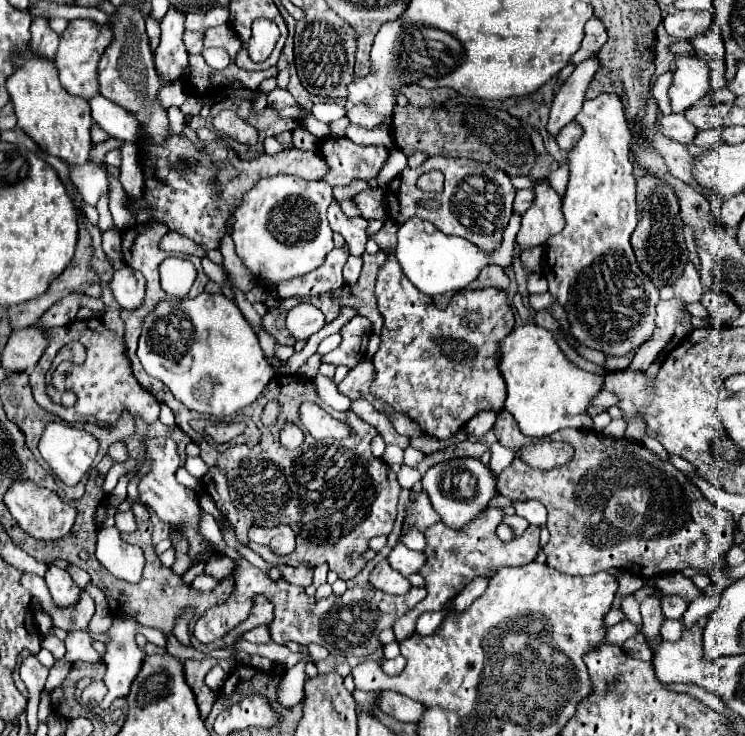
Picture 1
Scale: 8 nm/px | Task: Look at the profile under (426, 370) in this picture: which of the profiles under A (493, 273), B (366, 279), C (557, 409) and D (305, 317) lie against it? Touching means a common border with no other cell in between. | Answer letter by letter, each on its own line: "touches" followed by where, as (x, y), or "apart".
A: touches (485, 287)
B: touches (376, 296)
C: touches (499, 369)
D: apart

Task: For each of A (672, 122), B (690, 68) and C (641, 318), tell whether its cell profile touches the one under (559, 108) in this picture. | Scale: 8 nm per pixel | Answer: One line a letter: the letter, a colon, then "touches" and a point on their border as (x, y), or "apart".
A: apart
B: apart
C: touches (580, 110)

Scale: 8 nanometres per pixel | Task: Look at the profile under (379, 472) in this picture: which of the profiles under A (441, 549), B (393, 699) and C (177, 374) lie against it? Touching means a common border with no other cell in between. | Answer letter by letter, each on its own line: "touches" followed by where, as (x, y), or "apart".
A: apart
B: apart
C: touches (145, 370)

